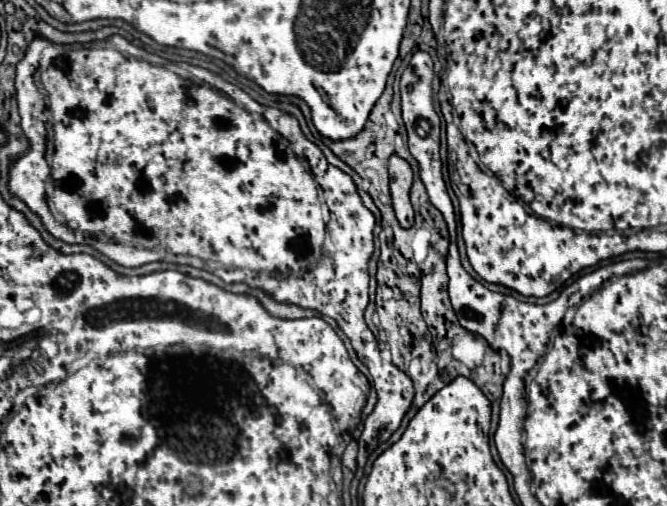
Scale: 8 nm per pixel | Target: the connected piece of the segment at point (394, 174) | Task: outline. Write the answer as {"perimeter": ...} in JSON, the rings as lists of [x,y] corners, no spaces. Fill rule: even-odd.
{"perimeter":[[[394,155],[388,163],[388,171],[390,171],[392,205],[394,205],[398,223],[404,229],[410,229],[414,225],[414,209],[412,209],[410,199],[408,199],[408,191],[412,185],[412,169],[404,159]]]}

